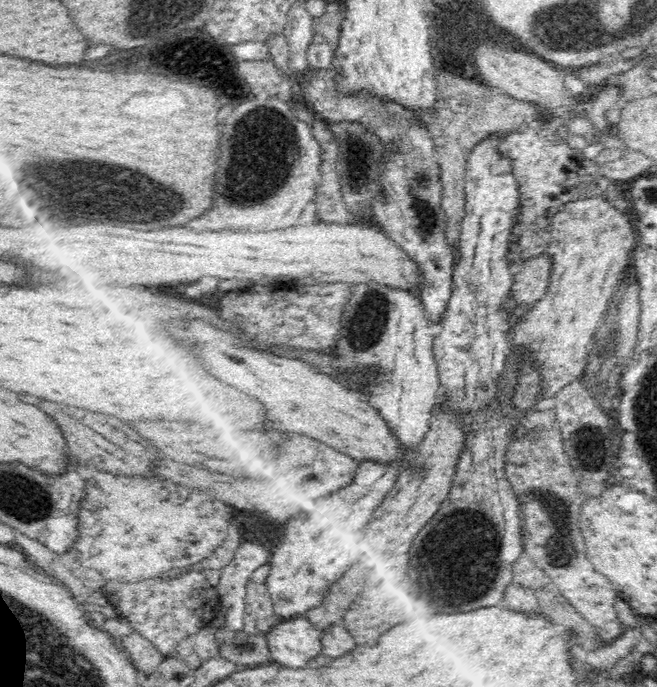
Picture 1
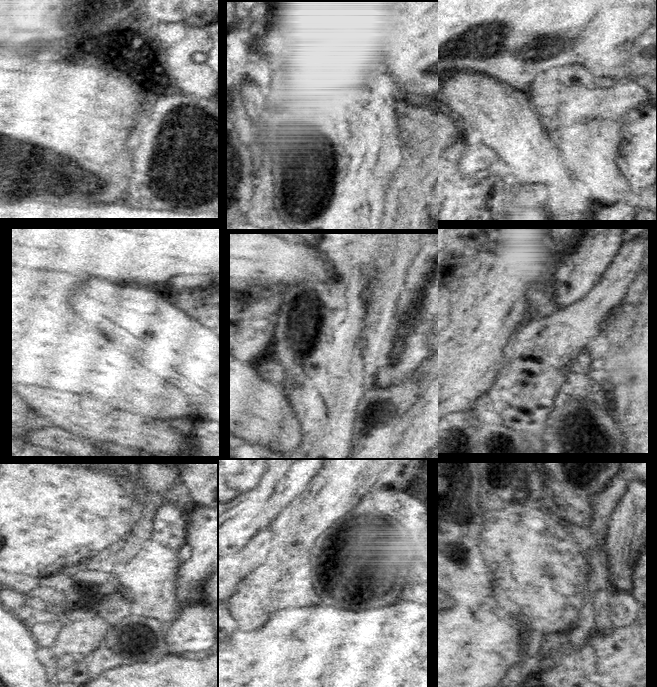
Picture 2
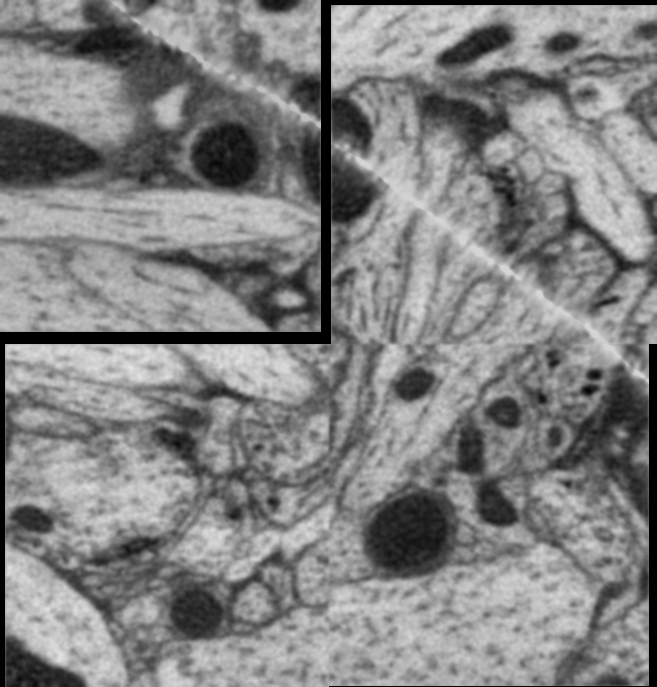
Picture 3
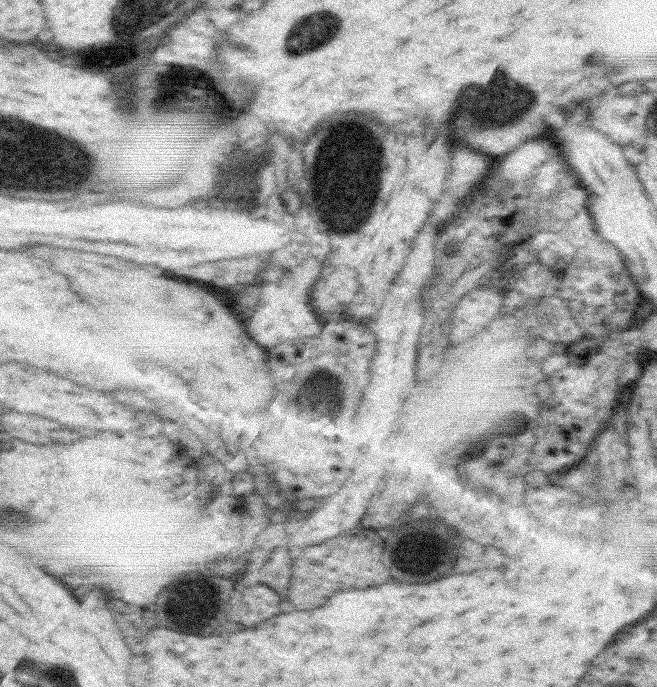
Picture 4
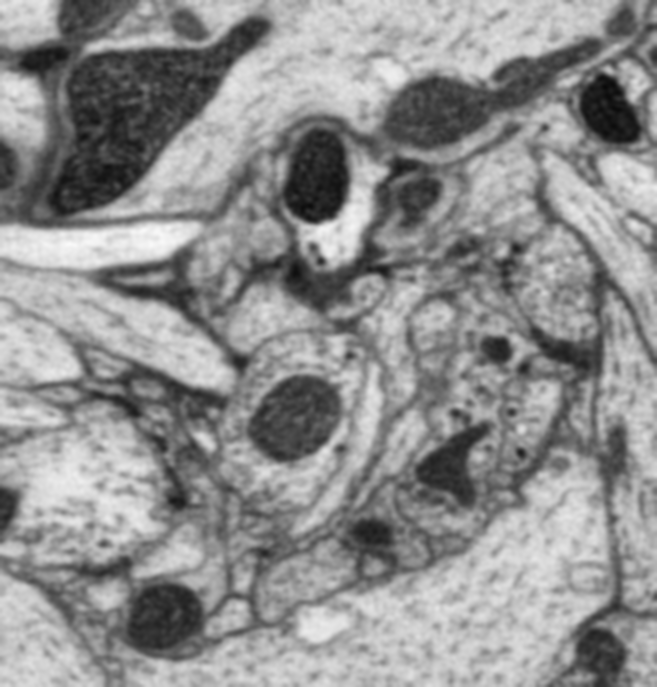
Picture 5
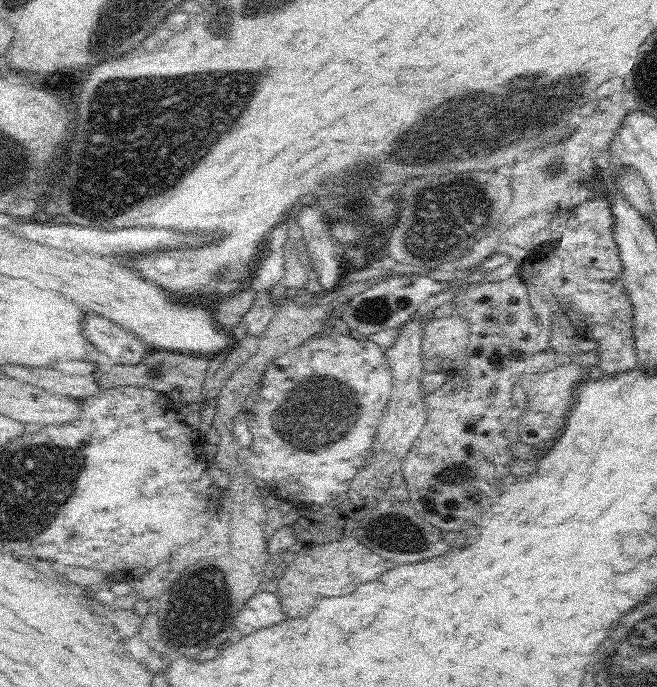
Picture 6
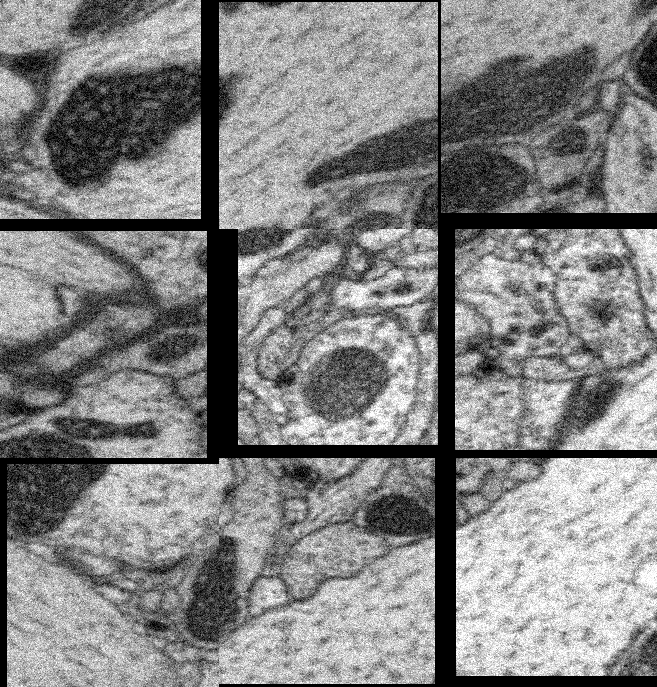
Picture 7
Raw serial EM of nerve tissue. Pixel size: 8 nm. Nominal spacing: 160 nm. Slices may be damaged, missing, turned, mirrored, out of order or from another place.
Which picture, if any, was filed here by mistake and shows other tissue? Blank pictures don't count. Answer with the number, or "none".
none

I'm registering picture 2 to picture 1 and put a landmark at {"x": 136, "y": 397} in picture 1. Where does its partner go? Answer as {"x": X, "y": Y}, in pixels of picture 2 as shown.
{"x": 60, "y": 370}

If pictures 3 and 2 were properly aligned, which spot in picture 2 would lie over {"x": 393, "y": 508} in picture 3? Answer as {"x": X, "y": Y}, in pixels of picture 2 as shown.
{"x": 337, "y": 533}

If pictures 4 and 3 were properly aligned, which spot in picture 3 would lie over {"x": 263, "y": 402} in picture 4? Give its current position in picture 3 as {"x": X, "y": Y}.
{"x": 284, "y": 386}

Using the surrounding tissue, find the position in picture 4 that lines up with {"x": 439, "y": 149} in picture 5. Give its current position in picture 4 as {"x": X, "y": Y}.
{"x": 493, "y": 150}

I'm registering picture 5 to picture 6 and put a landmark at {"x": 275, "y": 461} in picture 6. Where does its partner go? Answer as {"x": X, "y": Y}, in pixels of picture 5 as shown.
{"x": 257, "y": 469}

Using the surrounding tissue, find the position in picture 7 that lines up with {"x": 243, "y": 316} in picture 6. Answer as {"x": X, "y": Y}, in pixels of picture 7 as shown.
{"x": 266, "y": 289}

